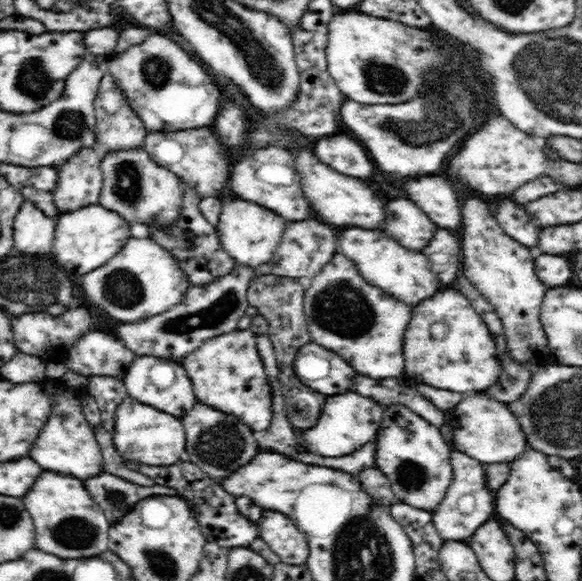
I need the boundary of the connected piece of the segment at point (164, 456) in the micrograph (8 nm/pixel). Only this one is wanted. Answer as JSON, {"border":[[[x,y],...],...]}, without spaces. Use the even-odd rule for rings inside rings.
{"border":[[[129,396],[120,403],[116,411],[113,434],[112,441],[120,449],[120,455],[123,455],[124,459],[138,461],[141,465],[170,467],[180,462],[180,455],[186,449],[187,433],[180,417],[139,403]]]}

